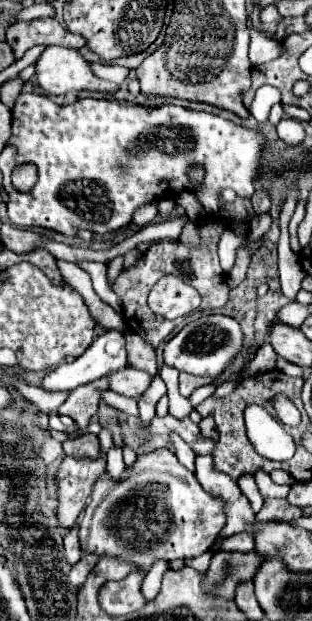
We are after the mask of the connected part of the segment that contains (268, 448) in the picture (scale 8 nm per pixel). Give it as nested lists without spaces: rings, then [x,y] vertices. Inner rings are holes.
[[[251,404],[245,408],[245,426],[247,436],[257,454],[267,460],[289,460],[293,458],[295,448],[293,438],[284,427],[263,406]]]

